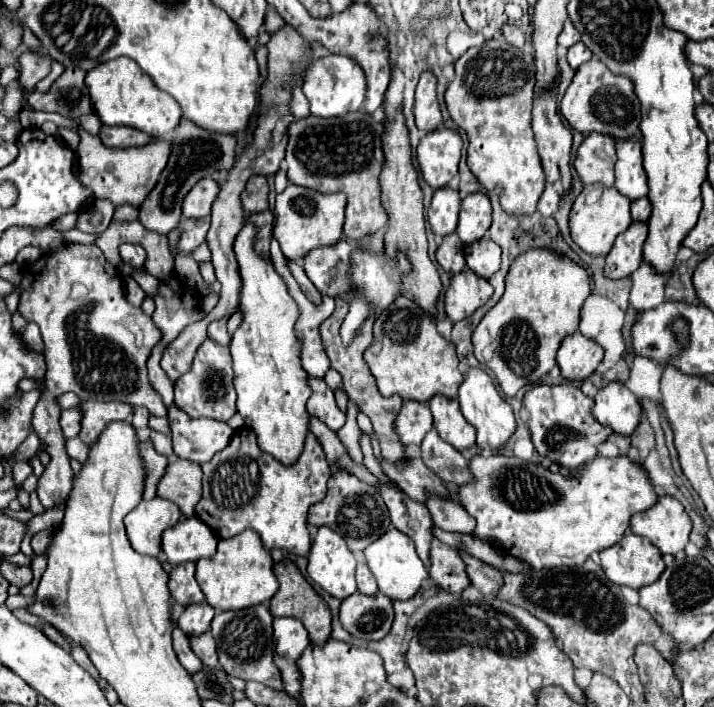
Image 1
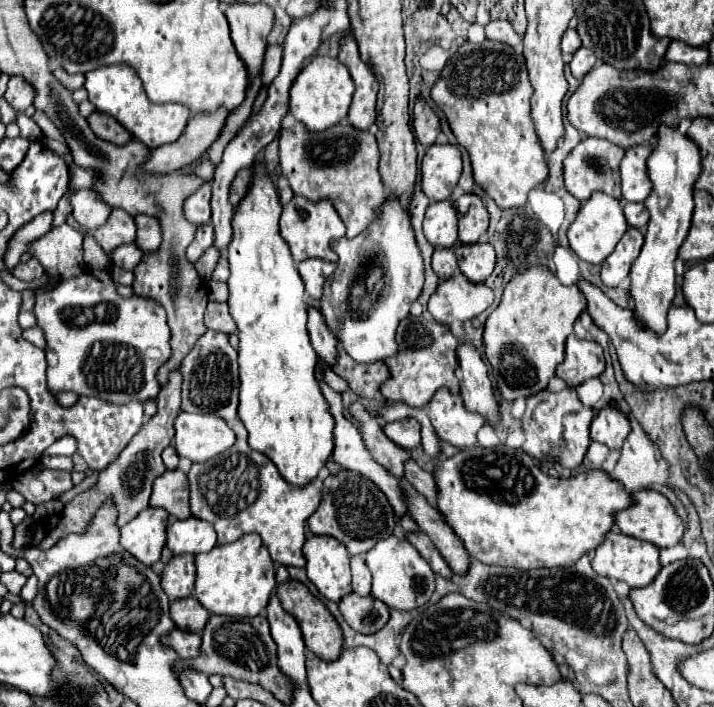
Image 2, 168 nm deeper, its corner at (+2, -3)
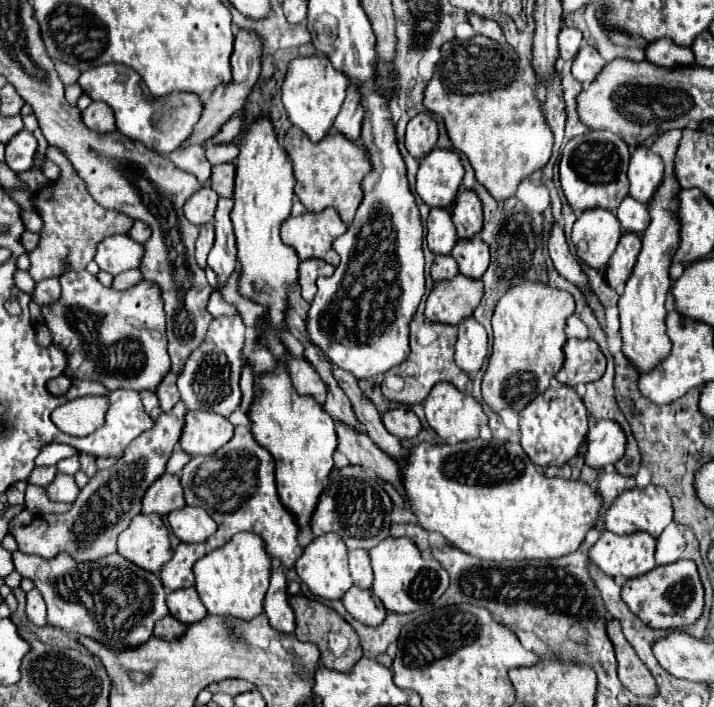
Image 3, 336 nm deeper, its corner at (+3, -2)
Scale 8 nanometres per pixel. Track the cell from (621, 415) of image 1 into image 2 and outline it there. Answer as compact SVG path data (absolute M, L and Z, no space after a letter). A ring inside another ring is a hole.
M607 405L599 409L597 417L593 417L589 431L593 441L605 443L609 449L621 449L625 437L631 433L631 423L621 409Z

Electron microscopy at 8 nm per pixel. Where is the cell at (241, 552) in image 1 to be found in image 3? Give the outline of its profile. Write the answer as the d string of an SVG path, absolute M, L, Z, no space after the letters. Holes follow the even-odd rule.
M238 534L222 548L210 550L194 564L196 590L208 610L214 616L230 616L238 620L252 620L262 614L264 594L270 582L270 556L264 550L264 542L256 534Z

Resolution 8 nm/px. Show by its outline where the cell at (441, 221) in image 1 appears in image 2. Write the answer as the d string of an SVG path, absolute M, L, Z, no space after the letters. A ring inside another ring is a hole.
M449 199L427 207L423 231L433 247L453 247L457 241L457 211Z

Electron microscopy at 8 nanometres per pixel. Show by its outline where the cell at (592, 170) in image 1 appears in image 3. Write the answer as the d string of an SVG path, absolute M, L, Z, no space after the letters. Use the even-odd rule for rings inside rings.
M592 130L568 140L560 160L560 184L572 210L578 214L590 208L606 208L610 212L616 212L620 202L628 194L628 162L628 144L608 130Z

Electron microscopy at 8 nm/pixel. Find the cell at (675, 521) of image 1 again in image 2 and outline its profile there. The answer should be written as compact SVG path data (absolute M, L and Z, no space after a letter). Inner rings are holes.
M651 489L633 493L633 507L619 511L615 515L615 525L623 533L627 533L629 537L637 537L637 539L649 541L649 543L657 545L659 549L679 545L681 537L683 537L683 531L685 531L683 519L675 513L675 507L671 505L671 501L665 495L661 495L657 491L651 491Z

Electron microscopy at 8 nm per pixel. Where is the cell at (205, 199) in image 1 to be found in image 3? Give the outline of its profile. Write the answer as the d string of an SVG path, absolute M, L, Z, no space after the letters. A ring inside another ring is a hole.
M200 188L196 194L192 194L188 198L188 202L184 204L184 214L186 218L200 226L200 224L208 224L214 220L214 212L216 212L216 202L218 202L218 194L212 188Z

